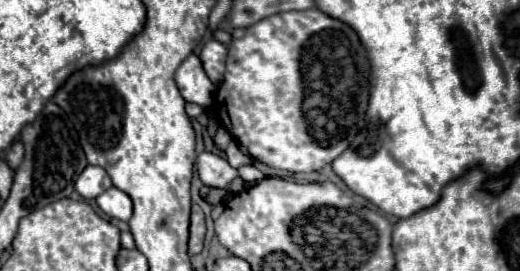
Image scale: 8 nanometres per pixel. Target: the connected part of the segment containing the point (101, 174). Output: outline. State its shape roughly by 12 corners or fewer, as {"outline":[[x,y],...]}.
{"outline":[[87,165],[75,183],[83,199],[95,199],[109,187],[103,167]]}

